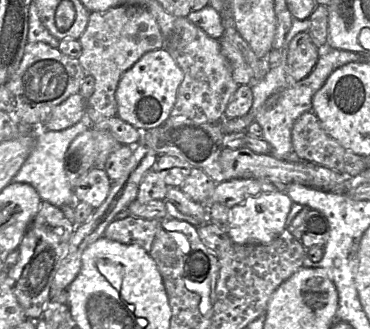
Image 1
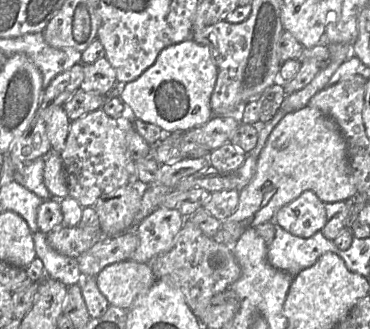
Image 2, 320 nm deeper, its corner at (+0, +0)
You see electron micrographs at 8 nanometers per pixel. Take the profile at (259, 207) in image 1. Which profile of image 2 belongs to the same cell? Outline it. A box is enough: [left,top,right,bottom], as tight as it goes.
[274,191,327,238]

